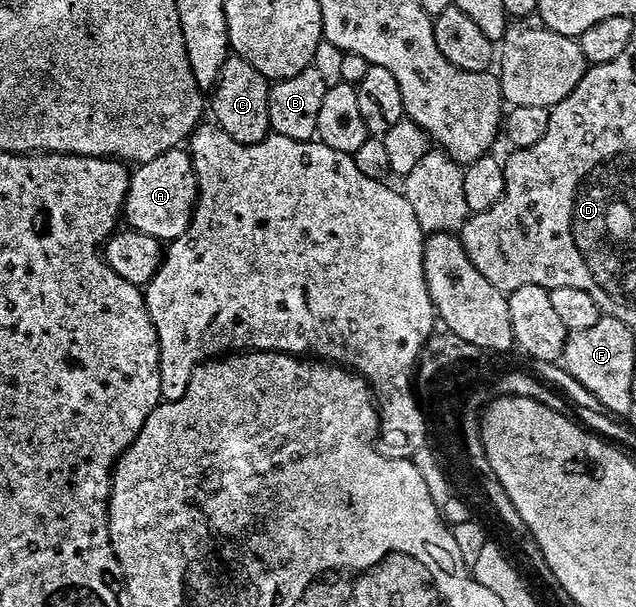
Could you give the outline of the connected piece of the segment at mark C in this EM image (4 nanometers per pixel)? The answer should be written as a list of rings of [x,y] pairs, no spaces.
[[[231,53],[224,60],[220,76],[214,83],[208,98],[209,113],[210,110],[214,113],[213,121],[224,132],[228,132],[232,140],[240,144],[256,144],[264,140],[267,134],[271,133],[268,120],[268,92],[271,85],[271,79],[256,72],[256,68],[248,64],[248,60],[244,60],[236,53]]]

